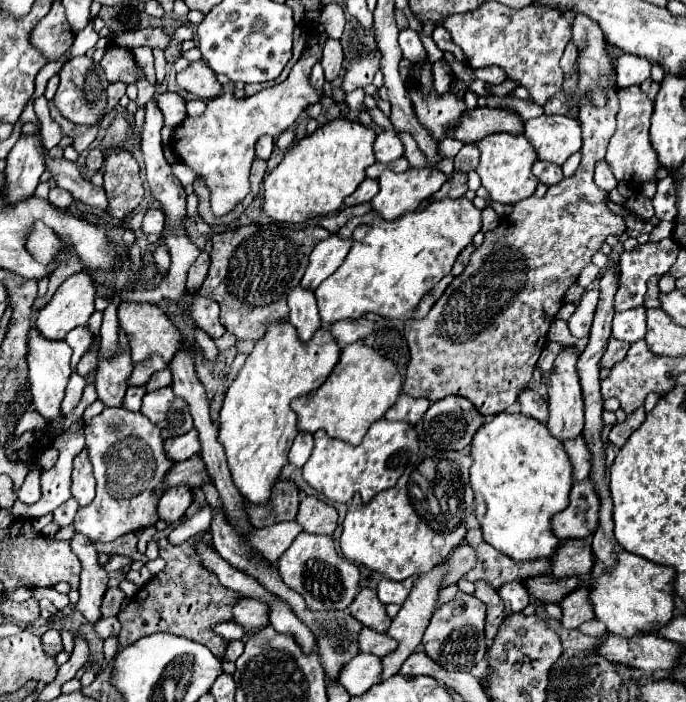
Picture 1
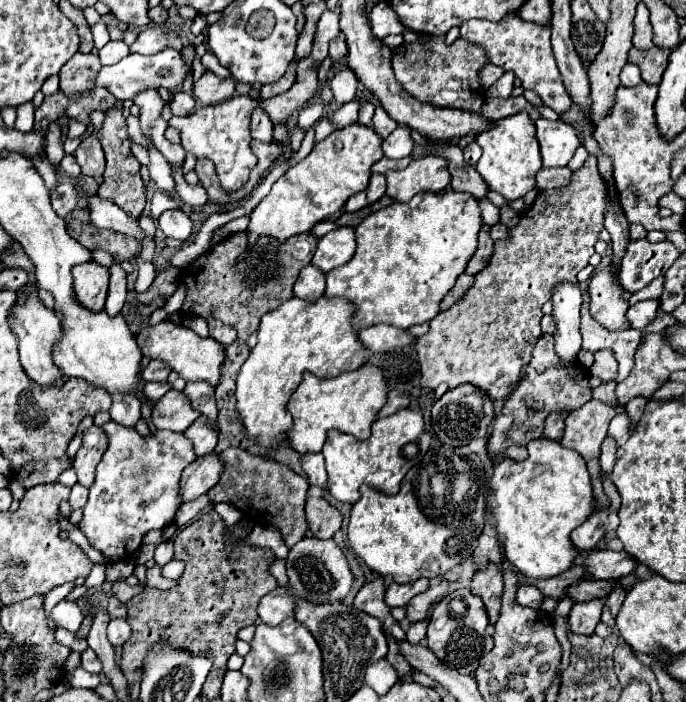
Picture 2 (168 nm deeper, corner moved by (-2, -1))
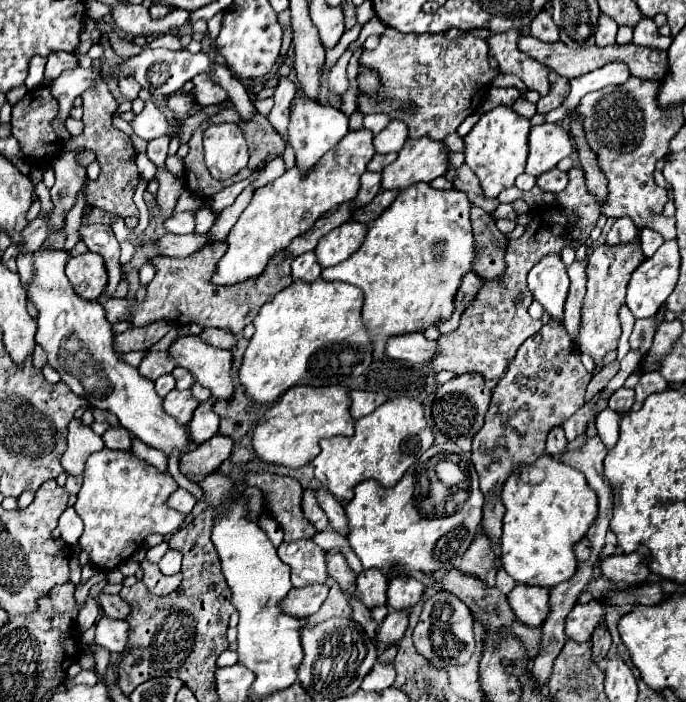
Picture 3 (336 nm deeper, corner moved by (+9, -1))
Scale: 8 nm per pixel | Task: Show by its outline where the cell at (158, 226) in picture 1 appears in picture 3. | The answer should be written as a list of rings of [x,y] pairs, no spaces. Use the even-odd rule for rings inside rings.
[[[182,211],[182,213],[174,213],[170,219],[164,221],[164,227],[168,233],[192,233],[196,219],[194,219],[196,211]]]

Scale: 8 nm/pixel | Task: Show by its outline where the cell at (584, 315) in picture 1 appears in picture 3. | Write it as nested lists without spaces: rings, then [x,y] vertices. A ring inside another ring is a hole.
[[[640,239],[622,243],[622,245],[600,245],[594,249],[594,253],[588,259],[588,291],[582,301],[582,311],[580,311],[582,321],[574,337],[574,345],[582,353],[592,355],[596,365],[602,363],[602,357],[608,351],[614,351],[618,347],[618,337],[620,337],[618,309],[626,301],[626,287],[628,287],[630,275],[640,267],[644,259],[646,257],[640,249]]]

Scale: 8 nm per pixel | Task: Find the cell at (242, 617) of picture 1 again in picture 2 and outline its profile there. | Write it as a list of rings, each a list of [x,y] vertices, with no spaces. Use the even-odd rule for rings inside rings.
[[[291,587],[273,589],[259,601],[257,615],[259,621],[265,625],[279,625],[283,619],[293,617],[293,607],[295,607],[295,595]]]

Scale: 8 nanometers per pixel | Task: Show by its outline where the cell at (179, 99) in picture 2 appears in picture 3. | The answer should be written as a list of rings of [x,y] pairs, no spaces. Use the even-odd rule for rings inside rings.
[[[176,93],[168,99],[168,109],[172,109],[176,115],[186,115],[196,105],[196,97],[188,93]]]

